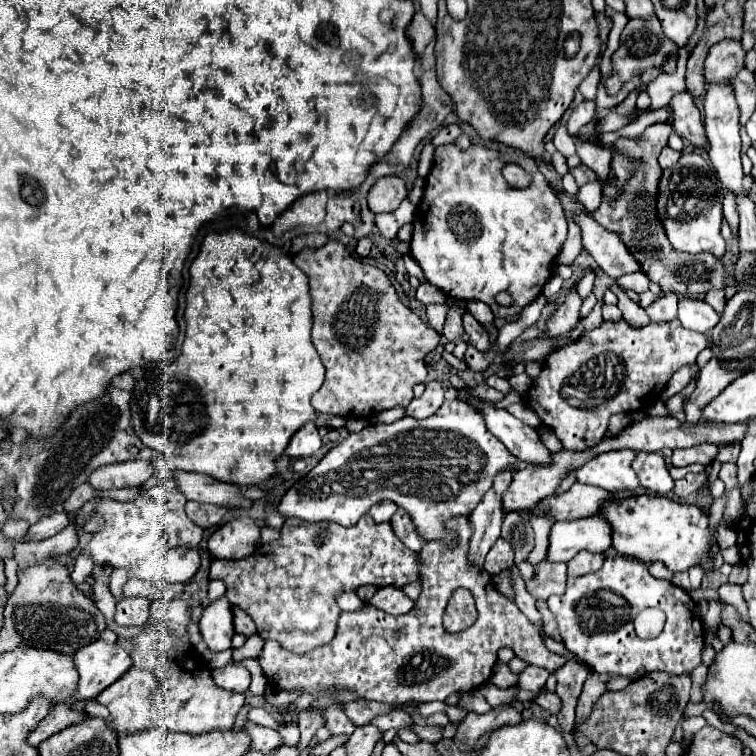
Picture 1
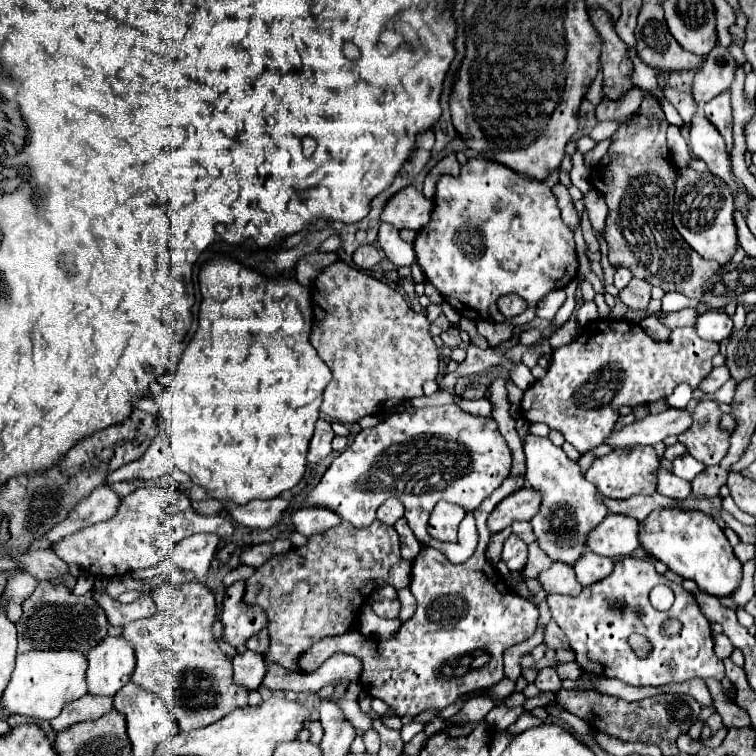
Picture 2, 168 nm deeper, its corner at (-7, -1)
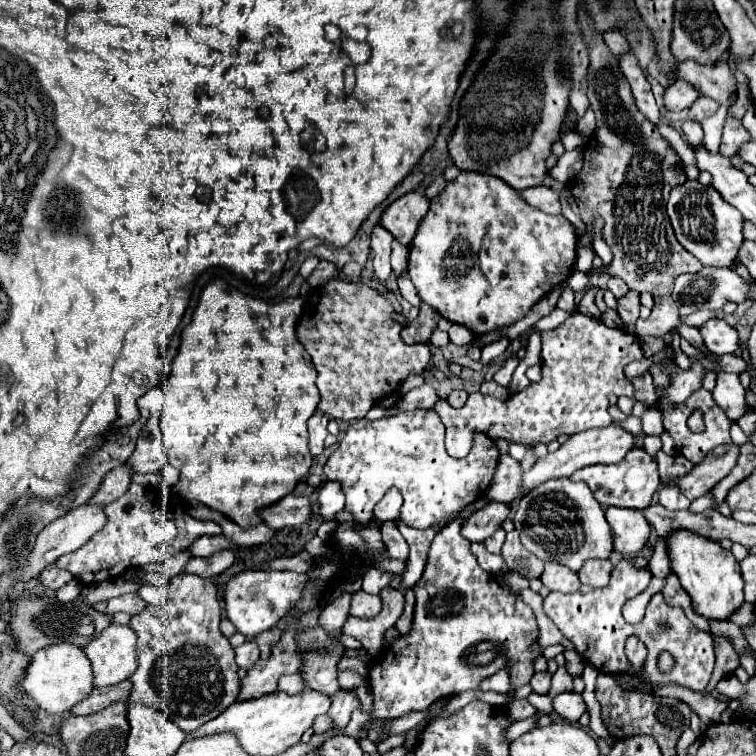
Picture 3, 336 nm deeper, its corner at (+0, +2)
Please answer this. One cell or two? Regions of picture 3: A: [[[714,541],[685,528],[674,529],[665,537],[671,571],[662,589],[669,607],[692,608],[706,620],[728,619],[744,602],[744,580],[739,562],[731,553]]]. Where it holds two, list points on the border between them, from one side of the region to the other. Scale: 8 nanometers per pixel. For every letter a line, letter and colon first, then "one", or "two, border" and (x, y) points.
A: two, border (672, 572), (675, 574), (682, 589), (690, 597), (692, 608)

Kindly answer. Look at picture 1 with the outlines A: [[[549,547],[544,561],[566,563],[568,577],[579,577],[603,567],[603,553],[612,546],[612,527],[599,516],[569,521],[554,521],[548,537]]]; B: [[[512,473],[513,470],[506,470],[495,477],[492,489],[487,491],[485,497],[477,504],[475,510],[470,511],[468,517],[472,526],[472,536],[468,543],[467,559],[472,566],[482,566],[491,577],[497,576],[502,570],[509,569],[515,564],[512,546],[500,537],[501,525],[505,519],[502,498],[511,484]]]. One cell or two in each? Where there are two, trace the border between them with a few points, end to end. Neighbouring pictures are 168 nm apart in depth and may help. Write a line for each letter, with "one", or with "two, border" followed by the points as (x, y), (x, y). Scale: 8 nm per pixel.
A: two, border (602, 553), (581, 550), (566, 563)
B: two, border (500, 537), (486, 553), (482, 565)

